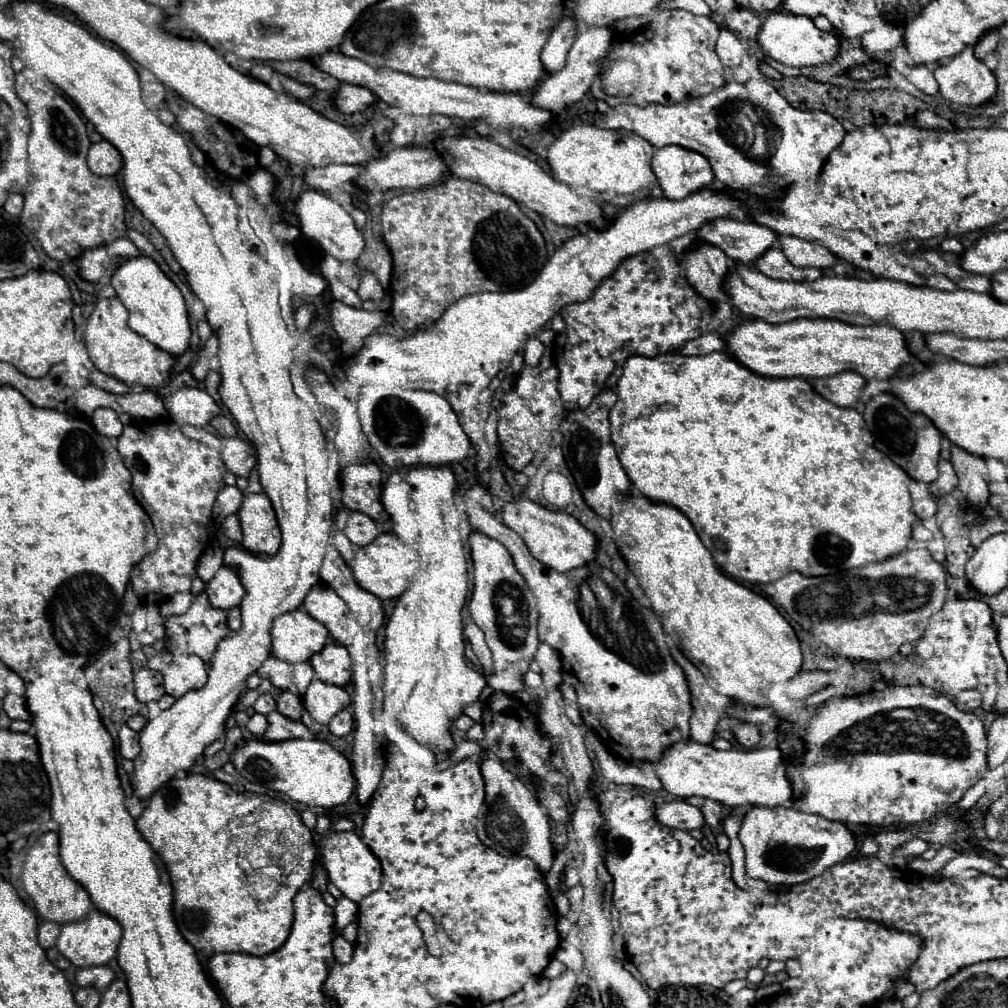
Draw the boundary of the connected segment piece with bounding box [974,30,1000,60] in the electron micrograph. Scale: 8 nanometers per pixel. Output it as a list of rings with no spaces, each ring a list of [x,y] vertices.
[[[997,30],[987,32],[980,41],[974,46],[974,54],[976,58],[982,60],[987,55],[986,52],[993,47],[993,52],[995,51],[1000,35]]]

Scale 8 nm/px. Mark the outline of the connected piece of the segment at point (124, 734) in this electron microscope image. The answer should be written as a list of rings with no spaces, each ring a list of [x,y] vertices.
[[[125,724],[119,726],[119,754],[127,760],[133,760],[139,754],[139,742],[137,732],[129,730]]]

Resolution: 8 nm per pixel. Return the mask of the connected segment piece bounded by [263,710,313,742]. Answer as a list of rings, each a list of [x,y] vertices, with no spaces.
[[[275,710],[267,714],[267,730],[263,734],[267,742],[283,742],[291,738],[311,738],[311,736],[313,734],[301,722],[293,722]]]

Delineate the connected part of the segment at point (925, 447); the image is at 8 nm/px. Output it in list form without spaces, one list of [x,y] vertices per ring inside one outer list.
[[[881,392],[881,394],[873,396],[867,402],[863,418],[867,422],[867,428],[869,428],[871,436],[873,436],[873,446],[879,452],[883,452],[885,456],[889,456],[913,480],[931,484],[937,478],[937,474],[939,474],[937,466],[939,466],[939,452],[941,452],[941,434],[925,416],[909,412],[899,398],[895,398],[889,392]]]

